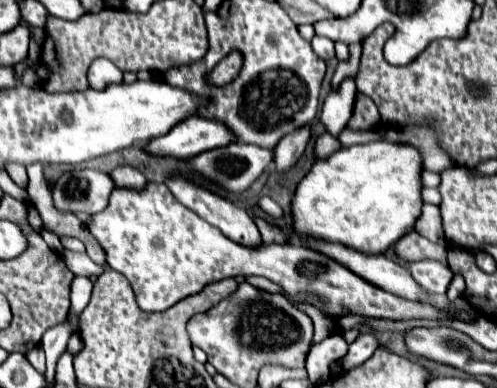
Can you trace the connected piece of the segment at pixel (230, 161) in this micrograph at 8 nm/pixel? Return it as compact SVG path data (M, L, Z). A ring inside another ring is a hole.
M230 143L228 147L204 151L192 157L192 167L206 175L210 181L226 187L228 191L248 189L256 177L272 163L270 149L262 149L248 143Z

